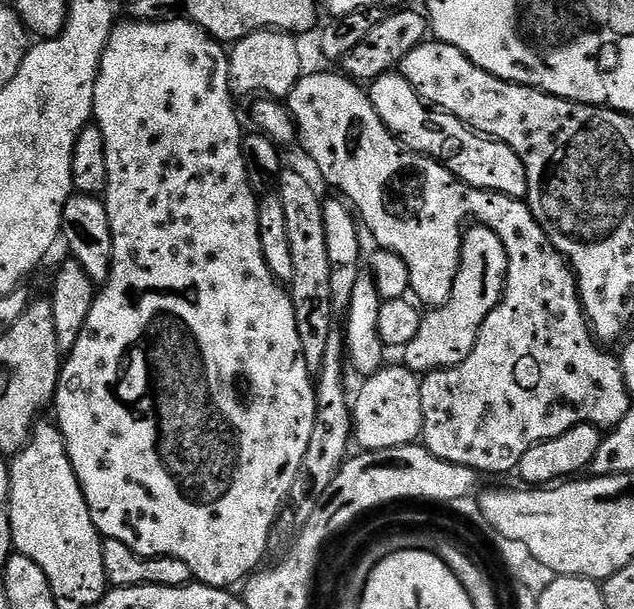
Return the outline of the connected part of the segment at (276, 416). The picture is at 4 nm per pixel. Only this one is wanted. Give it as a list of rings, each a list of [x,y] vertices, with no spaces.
[[[126,18],[126,21],[115,23],[102,61],[98,67],[96,90],[94,91],[94,115],[96,127],[100,134],[104,134],[104,150],[106,151],[106,165],[108,166],[108,182],[104,199],[108,210],[108,222],[112,226],[112,270],[105,284],[95,295],[92,310],[88,310],[88,322],[84,322],[84,330],[80,330],[80,338],[72,348],[62,365],[62,373],[58,375],[58,393],[54,395],[52,408],[58,411],[56,423],[66,439],[68,458],[72,462],[72,470],[82,487],[84,498],[88,502],[88,510],[92,514],[92,522],[99,532],[108,540],[124,542],[128,550],[138,556],[169,556],[172,560],[184,562],[188,566],[191,577],[199,584],[206,584],[210,588],[233,589],[233,584],[241,585],[259,567],[262,555],[267,555],[270,547],[270,531],[274,529],[274,518],[282,510],[286,502],[288,490],[292,490],[292,482],[296,478],[296,470],[300,470],[300,462],[304,462],[304,454],[308,450],[308,441],[312,438],[312,426],[316,422],[316,394],[312,383],[311,369],[302,363],[300,350],[300,334],[296,330],[296,310],[290,301],[289,291],[268,270],[268,262],[264,262],[264,254],[260,246],[260,230],[258,229],[258,202],[254,185],[250,182],[250,175],[244,162],[242,153],[242,138],[244,129],[238,121],[238,112],[234,109],[235,97],[230,86],[230,58],[227,49],[219,41],[210,36],[201,28],[187,20],[136,20]]]

